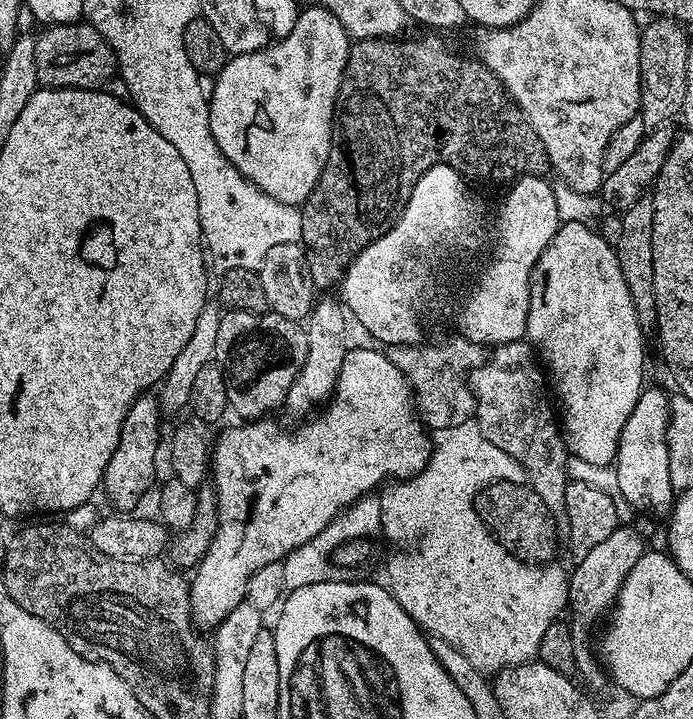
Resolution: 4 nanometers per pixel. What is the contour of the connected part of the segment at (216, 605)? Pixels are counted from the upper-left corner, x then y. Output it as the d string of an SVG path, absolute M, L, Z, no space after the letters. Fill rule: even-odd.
M353 347L348 351L331 400L319 414L297 424L300 425L288 433L272 418L240 422L237 428L226 429L217 438L216 445L211 445L210 480L216 485L220 525L210 542L210 550L190 576L192 620L201 630L216 629L228 612L246 600L248 580L253 572L267 564L281 563L341 511L359 498L375 493L385 482L416 476L432 453L432 441L418 419L414 393L407 378L387 354L372 348Z

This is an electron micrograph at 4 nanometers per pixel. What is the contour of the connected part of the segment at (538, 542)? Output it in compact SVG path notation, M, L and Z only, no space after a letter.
M498 482L487 485L477 499L476 512L489 532L500 541L501 546L519 560L526 564L555 561L557 517L552 515L546 502L542 502L540 495L527 483Z

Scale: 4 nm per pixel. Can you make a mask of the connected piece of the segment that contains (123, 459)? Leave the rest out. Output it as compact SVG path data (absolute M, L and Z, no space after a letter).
M155 395L139 396L130 406L122 422L120 441L108 463L107 479L103 481L103 491L108 491L108 500L115 511L128 514L140 504L140 495L148 488L152 475L156 472L156 451L160 448L160 402Z

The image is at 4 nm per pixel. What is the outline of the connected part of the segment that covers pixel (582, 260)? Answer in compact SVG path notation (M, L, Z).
M561 223L530 277L526 340L546 369L551 387L556 387L564 443L575 459L590 462L590 466L609 466L615 461L619 435L646 387L644 336L646 332L638 322L630 290L626 290L626 281L622 279L615 247L595 227Z

